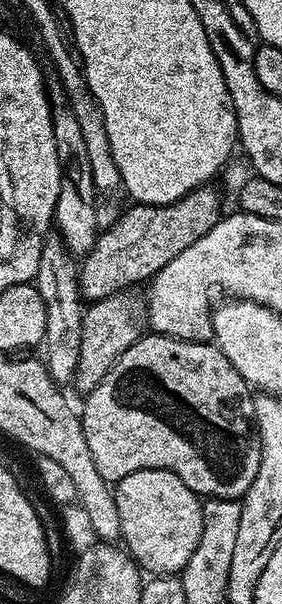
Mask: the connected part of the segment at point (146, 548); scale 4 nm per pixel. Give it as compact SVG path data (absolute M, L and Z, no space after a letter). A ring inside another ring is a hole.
M160 468L137 470L114 485L117 514L121 517L121 540L132 560L144 573L151 576L174 576L182 573L183 567L193 558L197 542L201 542L203 525L203 500L177 474Z

